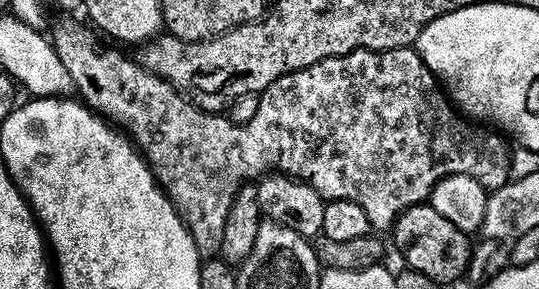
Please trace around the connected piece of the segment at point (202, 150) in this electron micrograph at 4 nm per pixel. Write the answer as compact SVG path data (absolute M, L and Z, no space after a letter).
M83 20L81 21L60 21L56 25L56 30L50 33L50 40L57 51L58 58L62 59L63 66L66 67L70 77L73 79L75 92L77 94L81 93L79 96L82 98L83 104L87 105L96 116L103 117L105 121L111 123L117 130L127 134L132 144L140 150L144 160L151 167L152 173L156 177L156 182L159 183L164 194L172 200L172 206L178 211L178 215L183 219L184 225L190 231L190 235L198 247L201 258L216 259L220 257L222 235L226 235L226 219L230 219L230 207L234 207L236 197L245 184L259 182L261 179L275 173L291 177L297 181L304 182L305 185L314 187L314 191L318 191L325 202L349 201L350 203L358 203L358 207L362 207L362 211L366 211L372 228L376 231L380 231L379 229L391 230L395 226L396 220L407 209L413 209L415 205L425 204L431 198L437 183L447 177L453 177L454 175L473 177L475 181L482 183L484 189L489 191L506 187L508 182L512 180L513 150L511 148L508 149L509 142L496 131L484 134L480 130L483 128L477 127L471 120L458 115L457 110L446 96L440 82L428 70L426 63L420 57L420 54L416 52L415 48L385 49L383 51L358 49L355 53L348 53L344 57L328 57L326 60L318 62L314 67L300 69L297 73L288 73L282 79L274 82L265 93L260 94L261 107L258 108L258 115L255 115L254 119L250 120L250 123L236 125L227 116L206 113L197 105L193 105L173 85L166 83L161 77L155 77L153 73L148 72L140 64L139 60L132 58L131 61L130 58L123 57L122 54L114 49L103 49L96 42L97 34Z

